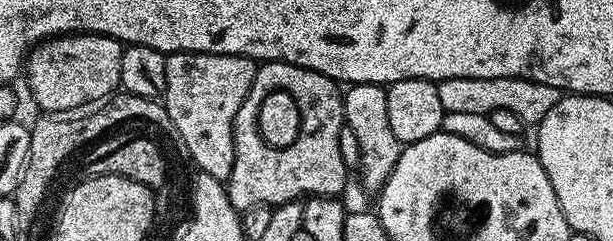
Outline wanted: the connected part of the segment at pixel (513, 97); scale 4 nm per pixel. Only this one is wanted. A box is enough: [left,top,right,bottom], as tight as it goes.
[437,77,562,125]

